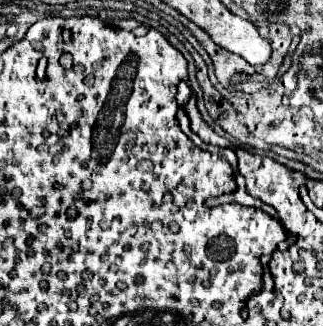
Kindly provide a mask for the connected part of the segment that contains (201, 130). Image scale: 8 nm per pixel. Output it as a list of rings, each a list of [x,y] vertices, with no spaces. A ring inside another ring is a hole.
[[[192,96],[186,106],[186,113],[190,119],[191,129],[197,134],[205,143],[209,143],[210,126],[202,119],[201,114],[197,108],[197,99]]]

